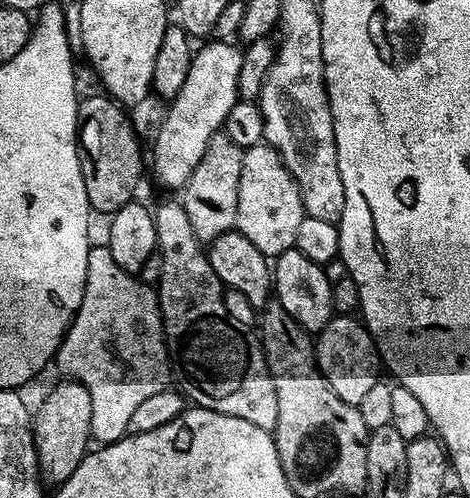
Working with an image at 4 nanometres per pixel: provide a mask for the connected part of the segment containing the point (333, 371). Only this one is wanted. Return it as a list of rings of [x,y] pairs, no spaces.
[[[338,315],[328,326],[316,335],[318,367],[326,383],[340,397],[340,401],[357,404],[372,390],[372,385],[380,382],[380,360],[374,338],[366,330],[365,323],[348,315]]]

